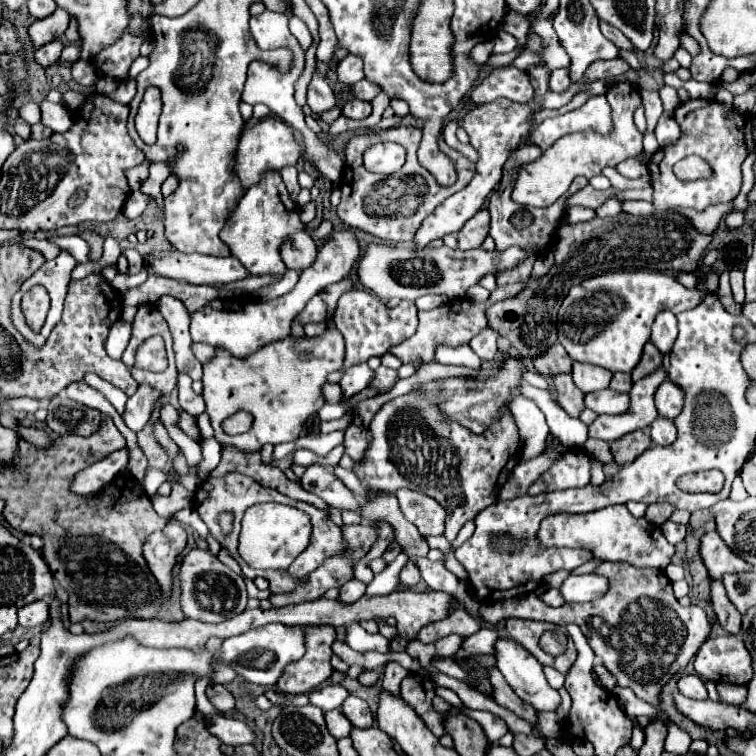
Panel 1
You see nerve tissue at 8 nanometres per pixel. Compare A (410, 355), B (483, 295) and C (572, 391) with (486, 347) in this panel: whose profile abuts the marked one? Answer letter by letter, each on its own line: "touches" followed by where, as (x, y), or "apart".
A: touches (477, 335)
B: apart
C: apart

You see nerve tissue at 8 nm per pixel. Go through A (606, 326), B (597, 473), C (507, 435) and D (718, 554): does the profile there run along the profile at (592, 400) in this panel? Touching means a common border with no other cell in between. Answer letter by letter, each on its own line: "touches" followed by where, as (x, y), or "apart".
A: apart
B: apart
C: apart
D: apart

